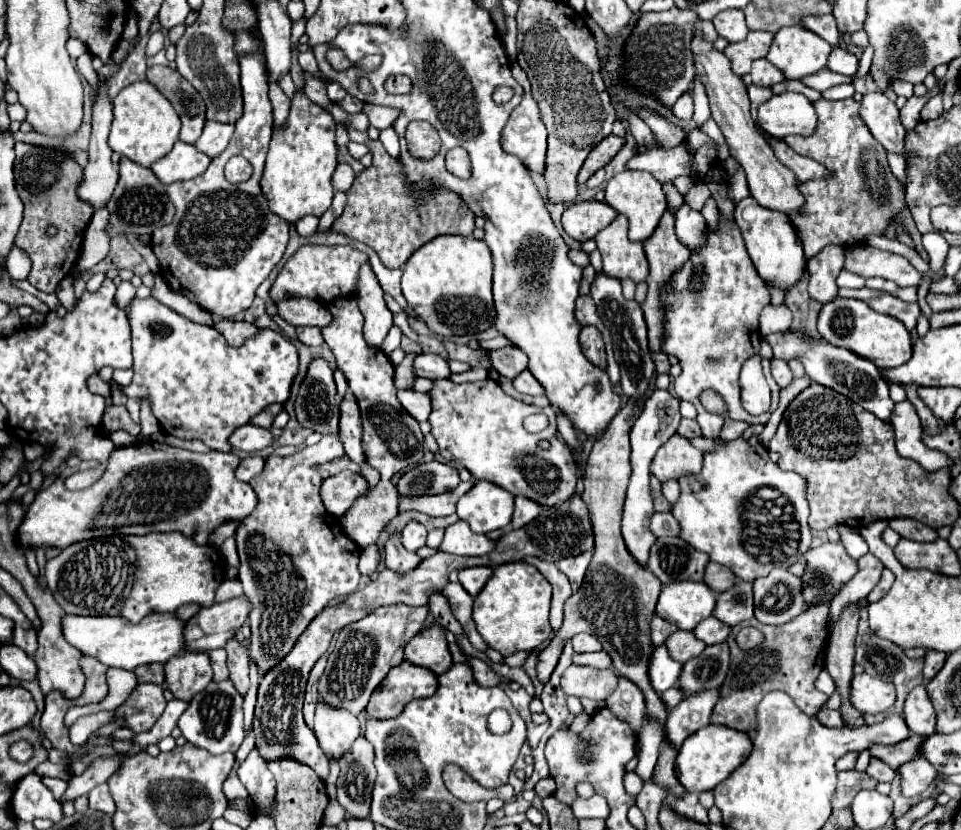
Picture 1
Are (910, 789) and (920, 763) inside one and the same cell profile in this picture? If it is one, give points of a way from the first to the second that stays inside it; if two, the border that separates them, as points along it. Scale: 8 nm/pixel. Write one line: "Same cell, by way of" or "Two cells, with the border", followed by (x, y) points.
Same cell, by way of (919, 776)

